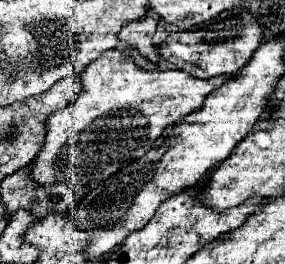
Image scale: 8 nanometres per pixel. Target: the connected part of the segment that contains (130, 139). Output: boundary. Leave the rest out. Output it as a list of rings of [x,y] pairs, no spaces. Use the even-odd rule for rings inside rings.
[[[120,51],[104,53],[80,73],[84,89],[76,101],[50,115],[46,143],[32,165],[32,179],[42,185],[64,179],[98,185],[152,149],[166,127],[200,109],[204,97],[232,77],[236,75],[198,79],[180,69],[144,73],[144,69],[136,69],[134,61],[124,61]]]

